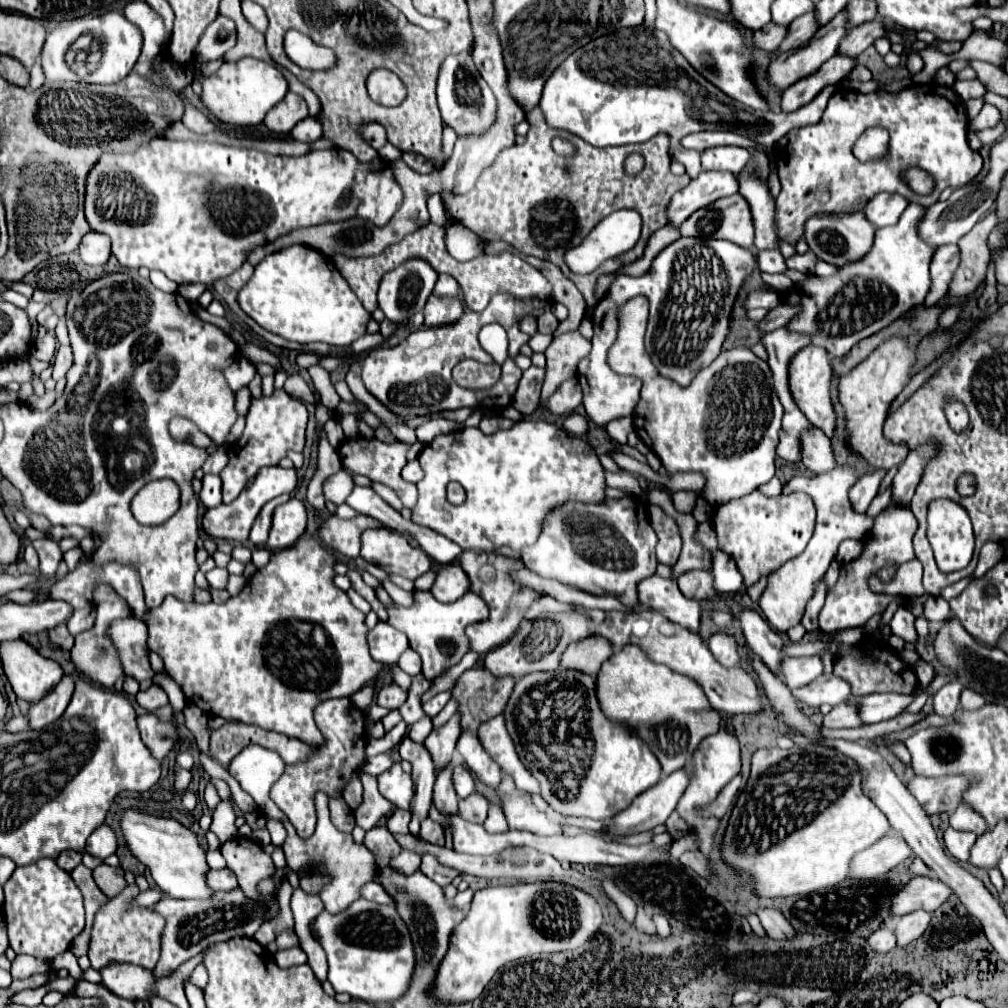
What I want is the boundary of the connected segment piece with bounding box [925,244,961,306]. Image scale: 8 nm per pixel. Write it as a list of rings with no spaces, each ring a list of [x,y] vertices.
[[[945,244],[937,248],[931,264],[931,290],[929,290],[929,296],[925,298],[927,306],[933,306],[947,296],[951,278],[959,262],[961,262],[961,252],[957,244]]]

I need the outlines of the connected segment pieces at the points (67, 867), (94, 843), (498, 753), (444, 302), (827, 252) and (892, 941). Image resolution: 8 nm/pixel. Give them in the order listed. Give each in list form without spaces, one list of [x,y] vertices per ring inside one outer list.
[[[65,850],[59,854],[57,858],[57,864],[65,870],[65,872],[71,872],[79,862],[81,862],[81,856],[83,852],[75,852],[75,850]]]
[[[101,824],[87,840],[87,846],[85,846],[85,852],[89,852],[91,856],[95,858],[101,858],[105,860],[107,856],[115,854],[117,850],[117,838],[113,834],[113,830],[105,824]]]
[[[495,716],[487,720],[485,724],[481,724],[477,734],[481,736],[481,744],[485,744],[485,750],[489,752],[489,756],[493,756],[493,760],[501,766],[505,774],[513,776],[519,790],[539,794],[539,782],[521,764],[517,750],[515,750],[515,742],[505,728],[503,716]]]
[[[429,296],[425,304],[425,326],[437,328],[459,320],[463,314],[463,302],[459,298],[437,298]]]
[[[863,212],[845,214],[845,216],[813,216],[813,220],[805,224],[805,240],[809,248],[817,254],[817,258],[837,268],[843,268],[845,264],[865,258],[873,248],[873,236],[875,236],[875,226],[869,220],[865,220]]]
[[[883,926],[879,930],[875,930],[871,936],[869,936],[869,946],[875,948],[877,952],[889,952],[891,948],[897,946],[897,936],[891,928]]]

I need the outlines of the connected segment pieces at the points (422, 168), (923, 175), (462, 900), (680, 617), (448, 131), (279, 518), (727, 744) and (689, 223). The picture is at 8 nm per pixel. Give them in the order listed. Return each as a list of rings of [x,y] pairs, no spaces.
[[[403,154],[403,162],[405,162],[409,168],[413,168],[415,172],[427,174],[427,172],[435,170],[435,166],[433,166],[431,160],[427,160],[427,158],[423,158],[423,156],[417,156],[417,154]]]
[[[909,168],[905,174],[903,174],[903,180],[907,182],[909,188],[913,188],[913,192],[917,194],[929,194],[933,192],[933,178],[925,172],[925,170],[919,170],[919,168]]]
[[[467,888],[465,891],[459,892],[455,898],[453,898],[453,906],[461,908],[461,910],[467,910],[469,904],[471,904],[471,898],[473,898],[474,892],[471,888]]]
[[[649,576],[637,584],[637,594],[641,604],[649,604],[651,608],[657,608],[671,622],[683,624],[683,628],[689,630],[699,630],[701,606],[697,600],[685,598],[677,588],[675,580]]]
[[[445,126],[445,128],[443,128],[443,154],[445,154],[445,158],[449,158],[449,156],[451,156],[455,140],[457,140],[455,130],[453,130],[451,126]]]
[[[291,498],[289,502],[285,502],[275,510],[267,546],[271,550],[293,546],[297,538],[305,532],[305,526],[307,526],[305,506],[297,498]]]
[[[721,726],[721,732],[713,734],[713,736],[707,736],[697,752],[693,754],[693,772],[697,772],[697,780],[693,780],[693,784],[685,790],[683,798],[679,800],[679,806],[677,806],[677,812],[679,816],[687,822],[687,828],[689,832],[695,836],[697,840],[697,846],[699,850],[709,858],[711,852],[715,850],[715,836],[717,836],[717,830],[719,830],[719,824],[721,824],[721,818],[715,818],[715,816],[705,816],[701,810],[705,806],[709,806],[717,794],[723,790],[723,786],[735,778],[739,772],[741,772],[741,758],[739,758],[739,744],[737,744],[737,738],[733,734],[727,734],[725,732],[725,726]]]
[[[733,194],[709,204],[709,208],[697,210],[685,220],[685,224],[681,224],[681,234],[695,238],[721,238],[751,248],[755,226],[747,200],[741,194]]]

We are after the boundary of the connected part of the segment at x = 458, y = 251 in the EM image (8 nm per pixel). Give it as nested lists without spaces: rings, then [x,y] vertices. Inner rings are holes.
[[[455,222],[447,230],[447,248],[457,260],[471,260],[477,256],[477,252],[483,250],[483,242],[473,230]]]

